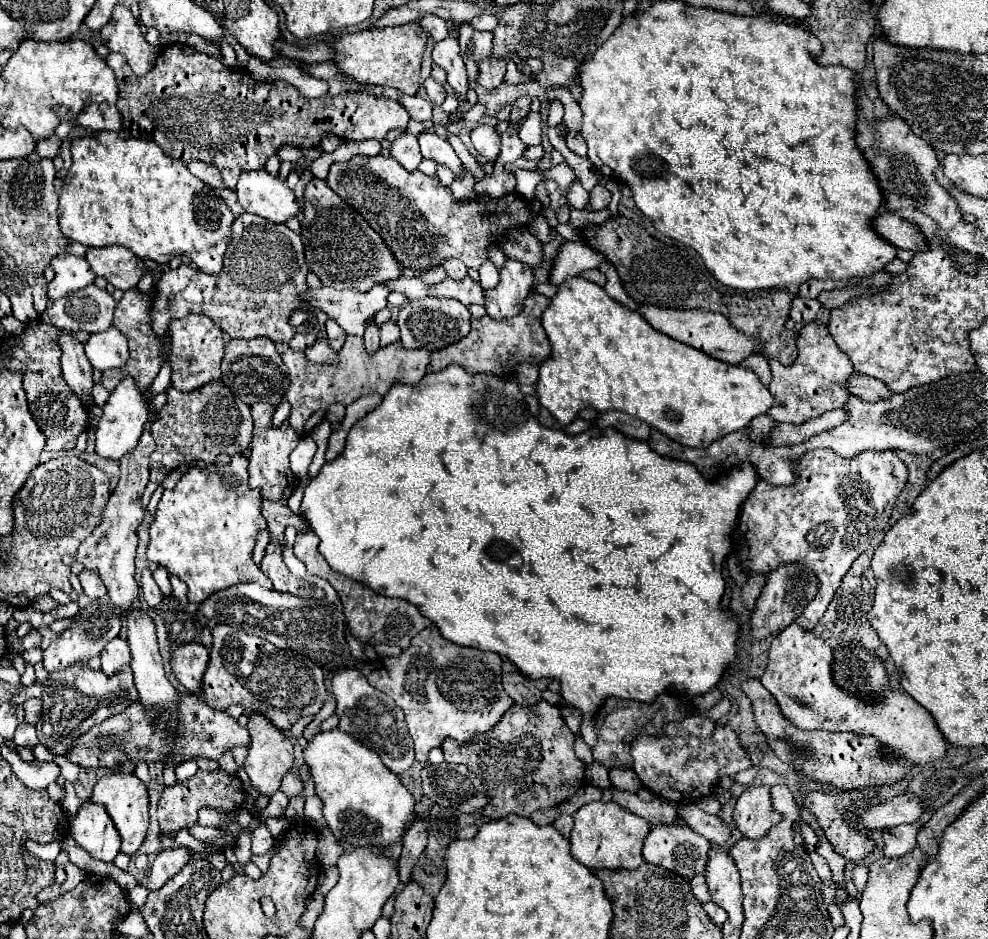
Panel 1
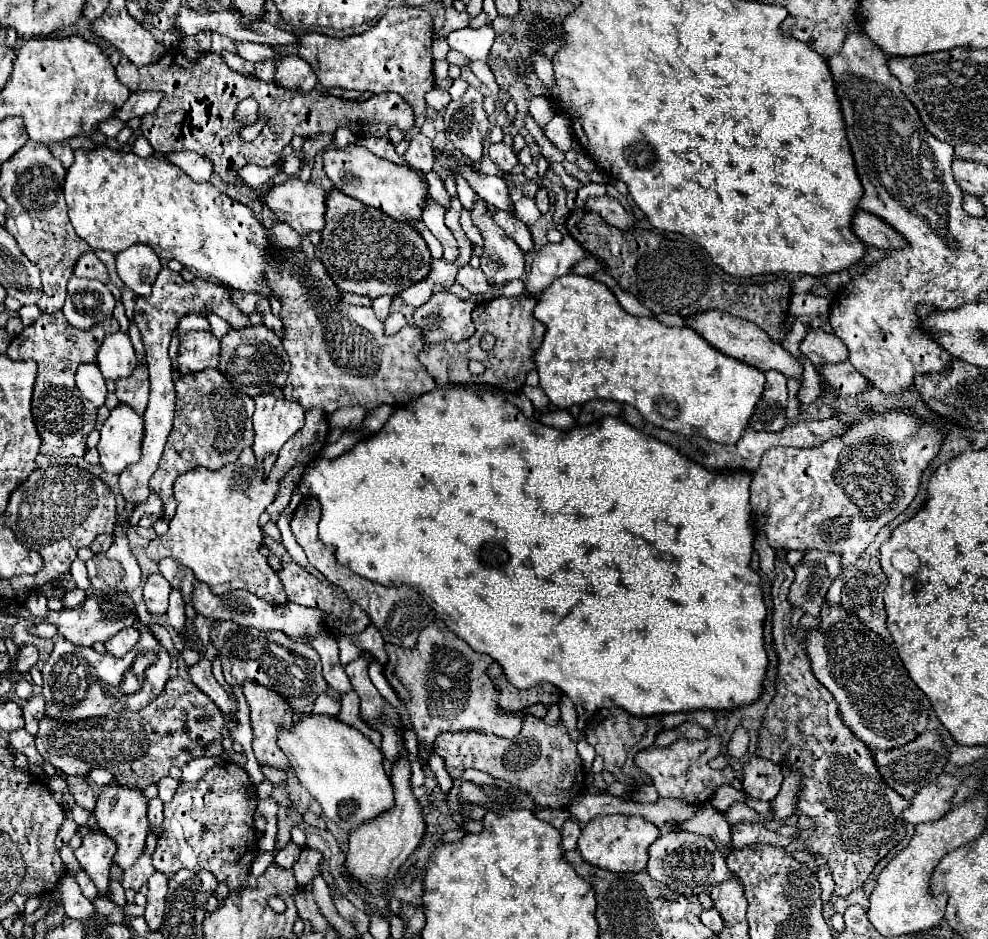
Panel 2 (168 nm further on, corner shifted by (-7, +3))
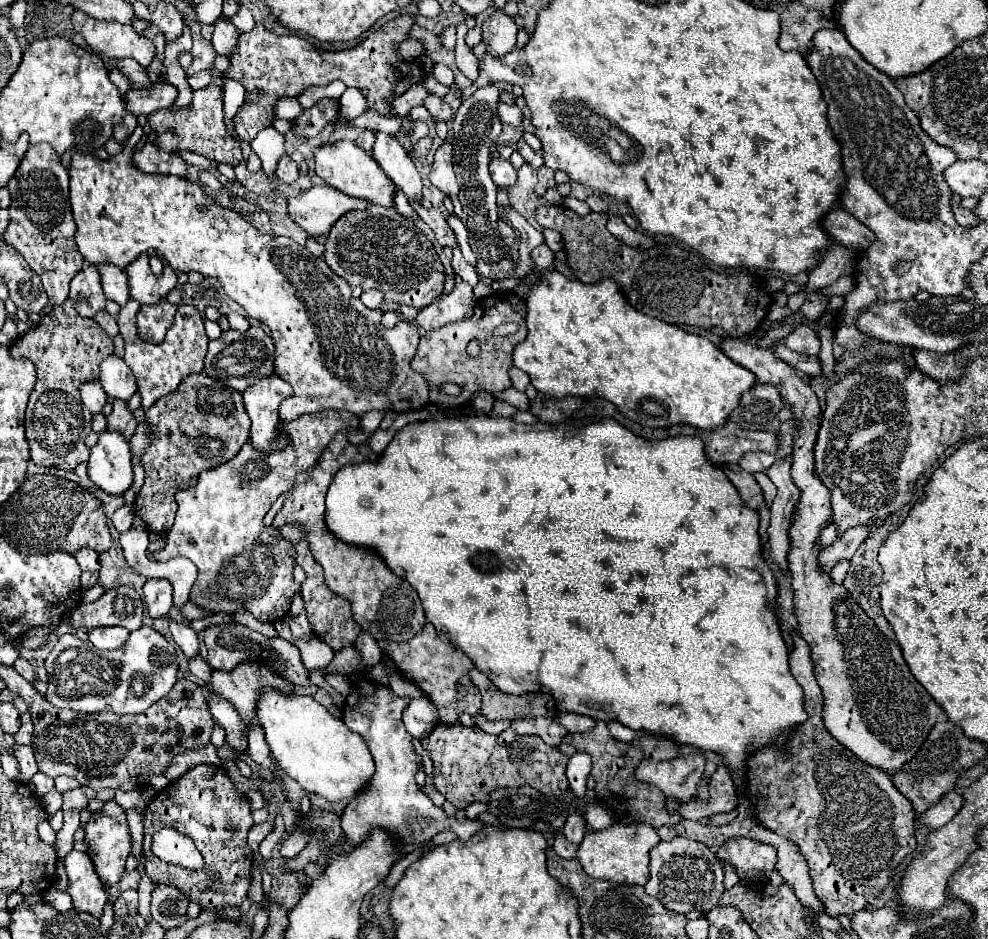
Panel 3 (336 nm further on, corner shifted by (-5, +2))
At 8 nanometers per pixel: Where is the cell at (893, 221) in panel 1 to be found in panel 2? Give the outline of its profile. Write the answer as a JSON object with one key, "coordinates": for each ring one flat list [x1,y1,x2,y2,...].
{"coordinates":[[857,208,857,212,853,214,853,232,865,246,873,246,879,250,899,250,907,244,897,230,893,232,889,224,861,208]]}

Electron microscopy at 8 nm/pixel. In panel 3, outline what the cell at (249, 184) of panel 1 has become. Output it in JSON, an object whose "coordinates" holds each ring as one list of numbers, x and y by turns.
{"coordinates":[[329,185,311,187,295,197,287,199,289,217,309,235,329,233,333,221,347,211,365,209,369,203,363,199,353,199]]}

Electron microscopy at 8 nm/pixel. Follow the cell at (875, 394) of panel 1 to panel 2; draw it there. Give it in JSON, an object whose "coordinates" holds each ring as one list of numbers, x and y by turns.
{"coordinates":[[841,362,841,364,825,364,825,366,821,366,821,374,825,376,827,384,833,390,837,390,837,394,841,394,841,396,855,396,855,394,863,392,863,388,869,382,865,376,861,376,847,362]]}

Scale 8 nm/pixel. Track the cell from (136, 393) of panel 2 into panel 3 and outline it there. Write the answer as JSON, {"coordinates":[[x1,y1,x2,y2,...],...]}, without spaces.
{"coordinates":[[115,399,113,401,113,413,107,417,109,421,109,429,117,429,121,433,125,433,125,437,129,439,137,427,137,421,133,417,133,413,129,411,127,407,127,401,121,401,121,399]]}

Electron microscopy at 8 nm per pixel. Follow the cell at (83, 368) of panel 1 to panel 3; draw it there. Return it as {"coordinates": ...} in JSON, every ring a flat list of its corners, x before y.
{"coordinates":[[85,381,81,385,81,401,91,409,91,413,99,413,107,403,107,393,101,389,99,381]]}

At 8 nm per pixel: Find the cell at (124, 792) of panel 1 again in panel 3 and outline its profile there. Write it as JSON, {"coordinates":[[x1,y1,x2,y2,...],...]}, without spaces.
{"coordinates":[[113,799,105,801,105,805,99,811,91,813,91,819,85,827,85,841,91,845,89,853,93,853,91,859,95,863,95,871,99,879,105,885,115,885,125,871,125,859,131,855,131,831,129,831,125,809]]}

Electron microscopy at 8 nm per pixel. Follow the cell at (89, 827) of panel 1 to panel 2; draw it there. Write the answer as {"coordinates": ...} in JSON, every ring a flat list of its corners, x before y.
{"coordinates":[[87,826,79,828,79,834,83,836,83,844,75,850,75,858,91,882,99,888,99,896,105,896,115,844,103,832,89,832]]}

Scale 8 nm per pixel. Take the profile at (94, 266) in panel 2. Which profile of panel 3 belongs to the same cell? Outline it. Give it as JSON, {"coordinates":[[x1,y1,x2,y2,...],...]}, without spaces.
{"coordinates":[[105,263,95,267,101,275,101,285,107,299,113,299,119,305,125,305,125,301,129,301,129,285,127,285,125,271,117,265,105,265]]}

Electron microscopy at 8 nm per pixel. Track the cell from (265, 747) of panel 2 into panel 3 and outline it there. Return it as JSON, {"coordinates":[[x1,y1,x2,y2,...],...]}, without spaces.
{"coordinates":[[253,663,239,665,231,673,213,671,213,677,208,684,209,691,221,693,229,701,233,701,247,725,251,725,251,721,257,721,257,701,263,687,277,689,285,695,293,693,293,685,277,677,277,673,269,673,269,669,265,669,263,665]]}

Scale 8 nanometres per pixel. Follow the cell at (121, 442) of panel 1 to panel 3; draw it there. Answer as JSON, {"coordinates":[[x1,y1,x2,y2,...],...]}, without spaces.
{"coordinates":[[105,429,91,447,89,479,111,495,123,495,133,481,129,441,123,433]]}

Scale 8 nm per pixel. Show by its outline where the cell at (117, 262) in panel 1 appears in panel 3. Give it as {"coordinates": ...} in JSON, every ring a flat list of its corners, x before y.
{"coordinates":[[143,253,139,255,135,261,131,261,127,267,127,277,129,277,129,295,131,299,143,303,153,303,153,301,161,301,161,297,167,297,167,293,177,285,177,277,175,271,165,267,163,271,163,279,157,281,157,277,153,277,151,269,149,269,149,257]]}

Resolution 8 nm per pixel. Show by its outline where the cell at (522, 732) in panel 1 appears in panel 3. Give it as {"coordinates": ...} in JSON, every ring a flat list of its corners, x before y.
{"coordinates":[[441,725,421,739,421,745,429,751,433,761,433,783,447,801,455,807,465,807,469,801,487,801,487,793,497,787,521,787,531,785,543,795,561,797,567,787,565,767,569,757,557,747,547,745,539,735,523,735,509,745,499,745,495,735,465,725]]}

